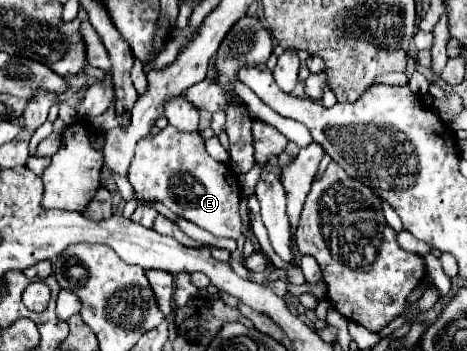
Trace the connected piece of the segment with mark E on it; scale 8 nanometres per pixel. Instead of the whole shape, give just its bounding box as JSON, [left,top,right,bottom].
[128,125,242,239]

